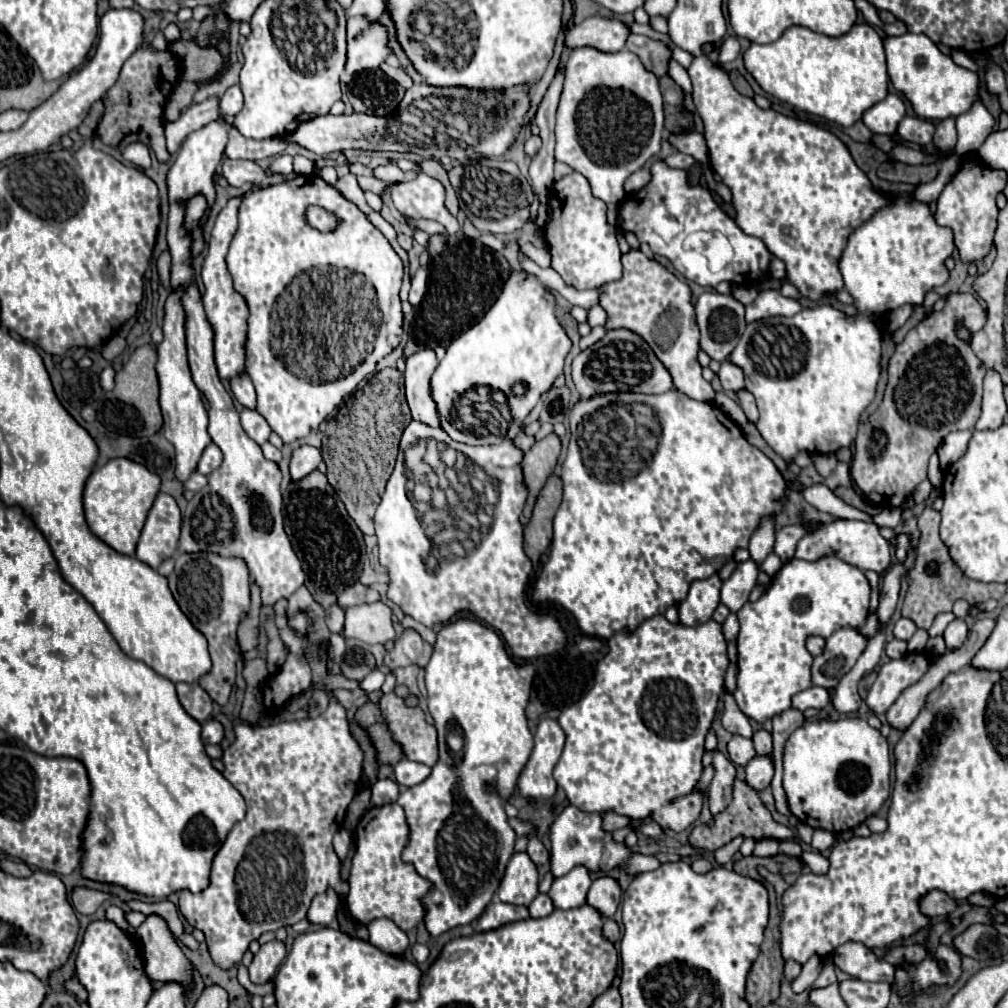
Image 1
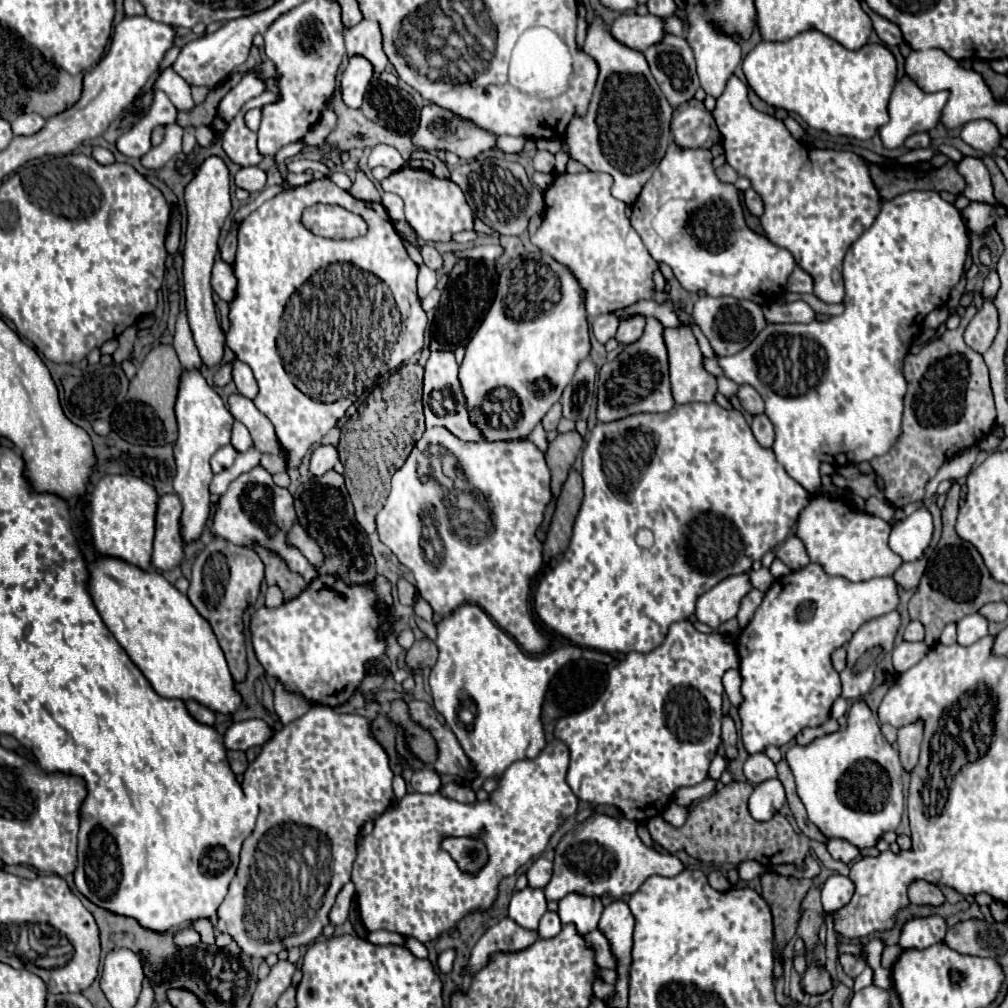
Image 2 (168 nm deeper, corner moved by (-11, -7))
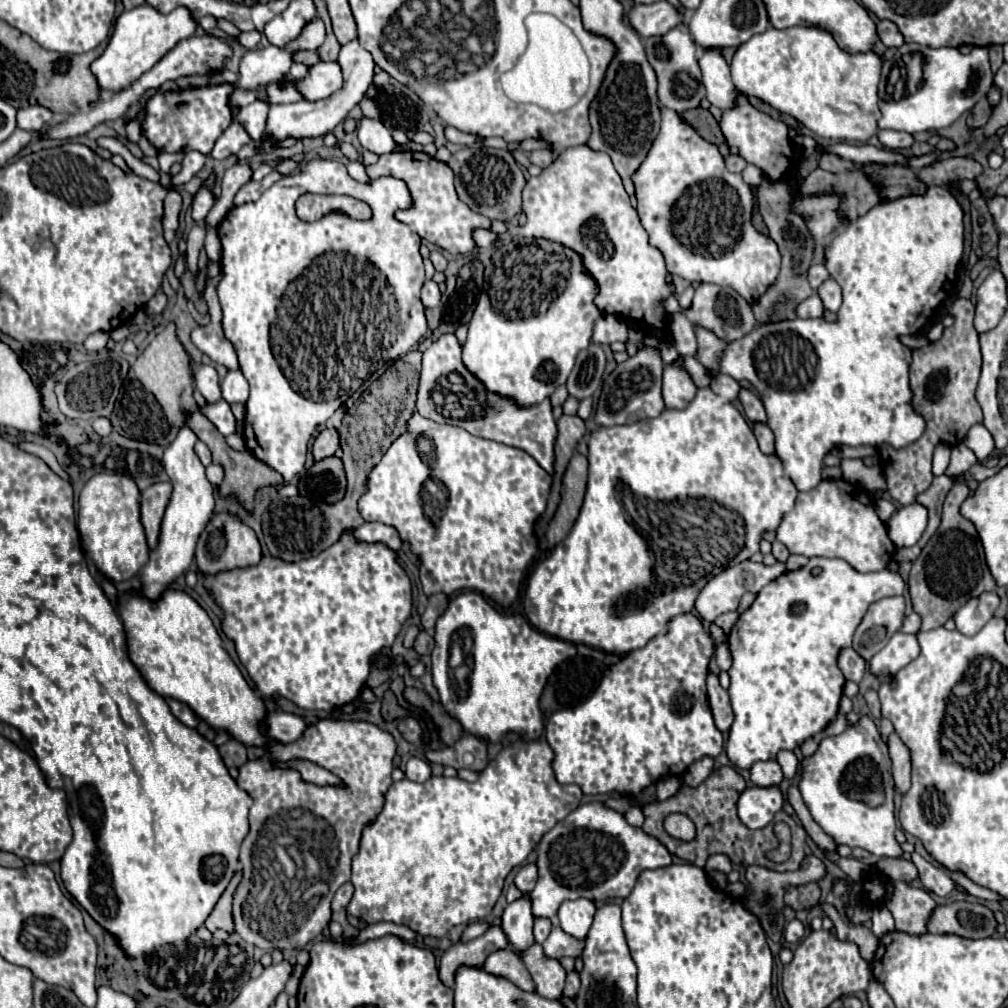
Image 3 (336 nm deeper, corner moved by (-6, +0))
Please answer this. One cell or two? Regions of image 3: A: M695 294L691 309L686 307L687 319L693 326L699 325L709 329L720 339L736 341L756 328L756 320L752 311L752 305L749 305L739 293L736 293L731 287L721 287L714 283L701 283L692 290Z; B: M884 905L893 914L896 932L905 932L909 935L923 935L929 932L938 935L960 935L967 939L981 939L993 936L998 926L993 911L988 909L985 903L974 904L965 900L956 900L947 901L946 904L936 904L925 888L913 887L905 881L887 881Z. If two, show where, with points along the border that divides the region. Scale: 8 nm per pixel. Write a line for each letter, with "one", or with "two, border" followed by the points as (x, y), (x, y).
A: one
B: two, border (936, 904), (926, 922), (927, 931)

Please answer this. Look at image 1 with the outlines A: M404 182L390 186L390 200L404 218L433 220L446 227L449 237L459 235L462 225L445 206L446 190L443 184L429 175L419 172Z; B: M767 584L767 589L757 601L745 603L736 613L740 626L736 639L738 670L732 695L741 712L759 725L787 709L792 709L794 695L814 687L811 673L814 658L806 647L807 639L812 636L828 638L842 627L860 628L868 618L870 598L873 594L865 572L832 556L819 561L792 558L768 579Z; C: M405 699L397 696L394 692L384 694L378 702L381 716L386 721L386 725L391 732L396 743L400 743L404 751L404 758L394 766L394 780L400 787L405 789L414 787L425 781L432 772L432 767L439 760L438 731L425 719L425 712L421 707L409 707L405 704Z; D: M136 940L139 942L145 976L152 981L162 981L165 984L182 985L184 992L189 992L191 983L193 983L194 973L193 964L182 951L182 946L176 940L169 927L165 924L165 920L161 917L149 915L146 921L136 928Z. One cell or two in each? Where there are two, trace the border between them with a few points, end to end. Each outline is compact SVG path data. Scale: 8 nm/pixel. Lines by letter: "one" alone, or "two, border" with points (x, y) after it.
A: one
B: one
C: two, border (404, 758), (406, 757), (431, 767)
D: one

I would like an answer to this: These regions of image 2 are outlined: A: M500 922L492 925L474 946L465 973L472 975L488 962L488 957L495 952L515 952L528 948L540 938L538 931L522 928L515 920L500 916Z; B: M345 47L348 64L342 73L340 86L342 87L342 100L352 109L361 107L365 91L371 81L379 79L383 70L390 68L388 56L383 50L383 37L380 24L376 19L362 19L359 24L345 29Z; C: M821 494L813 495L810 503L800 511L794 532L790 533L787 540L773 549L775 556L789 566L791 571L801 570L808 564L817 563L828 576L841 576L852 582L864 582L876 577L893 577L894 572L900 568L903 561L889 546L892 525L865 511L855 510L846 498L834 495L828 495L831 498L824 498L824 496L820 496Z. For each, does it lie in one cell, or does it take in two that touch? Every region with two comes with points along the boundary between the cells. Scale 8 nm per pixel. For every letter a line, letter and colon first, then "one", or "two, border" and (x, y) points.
A: one
B: two, border (348, 55), (362, 55), (372, 65), (372, 77), (374, 79)
C: two, border (792, 533), (805, 547), (808, 559), (811, 562)

